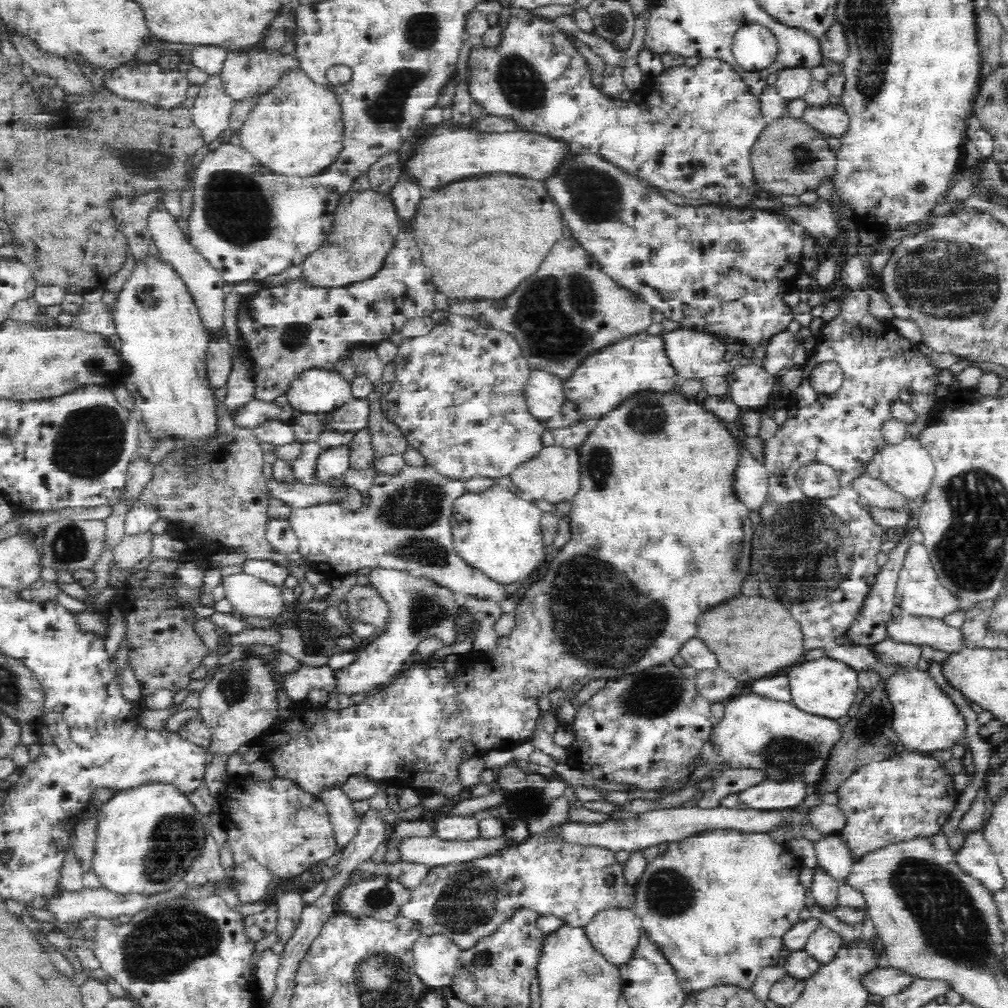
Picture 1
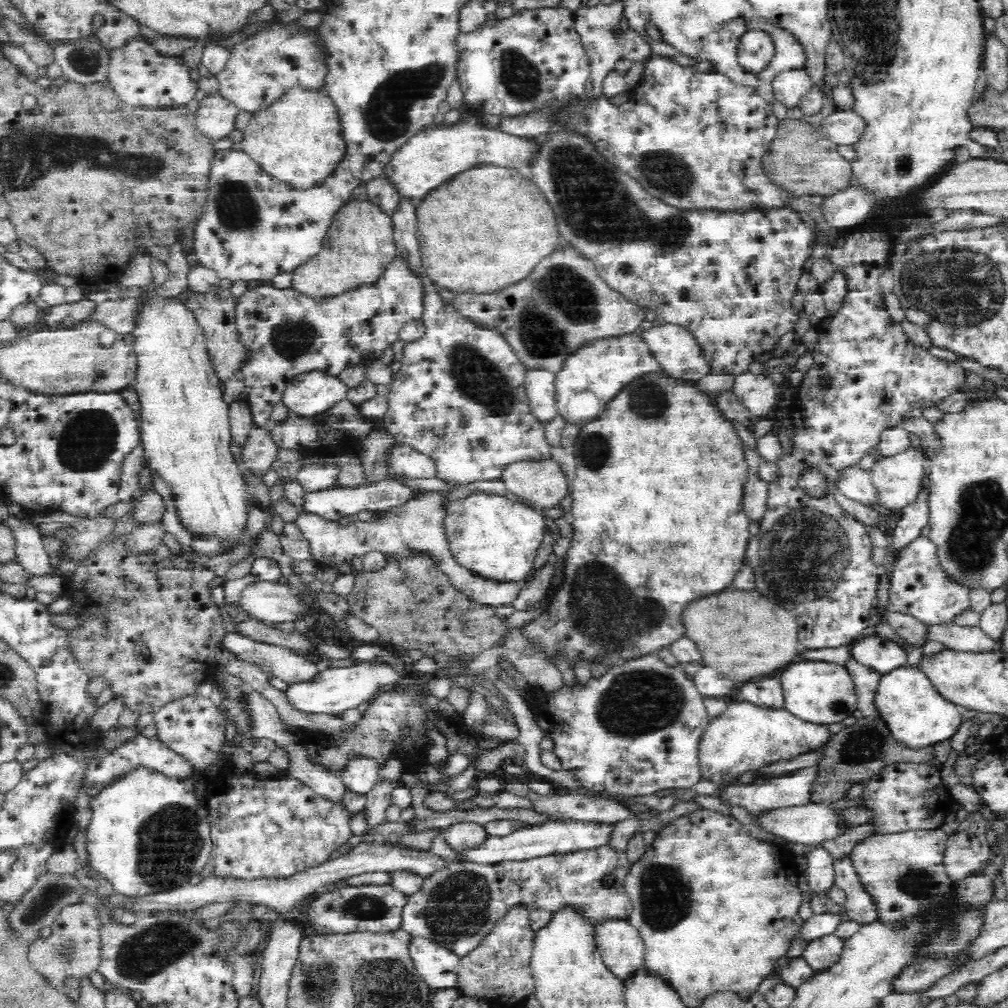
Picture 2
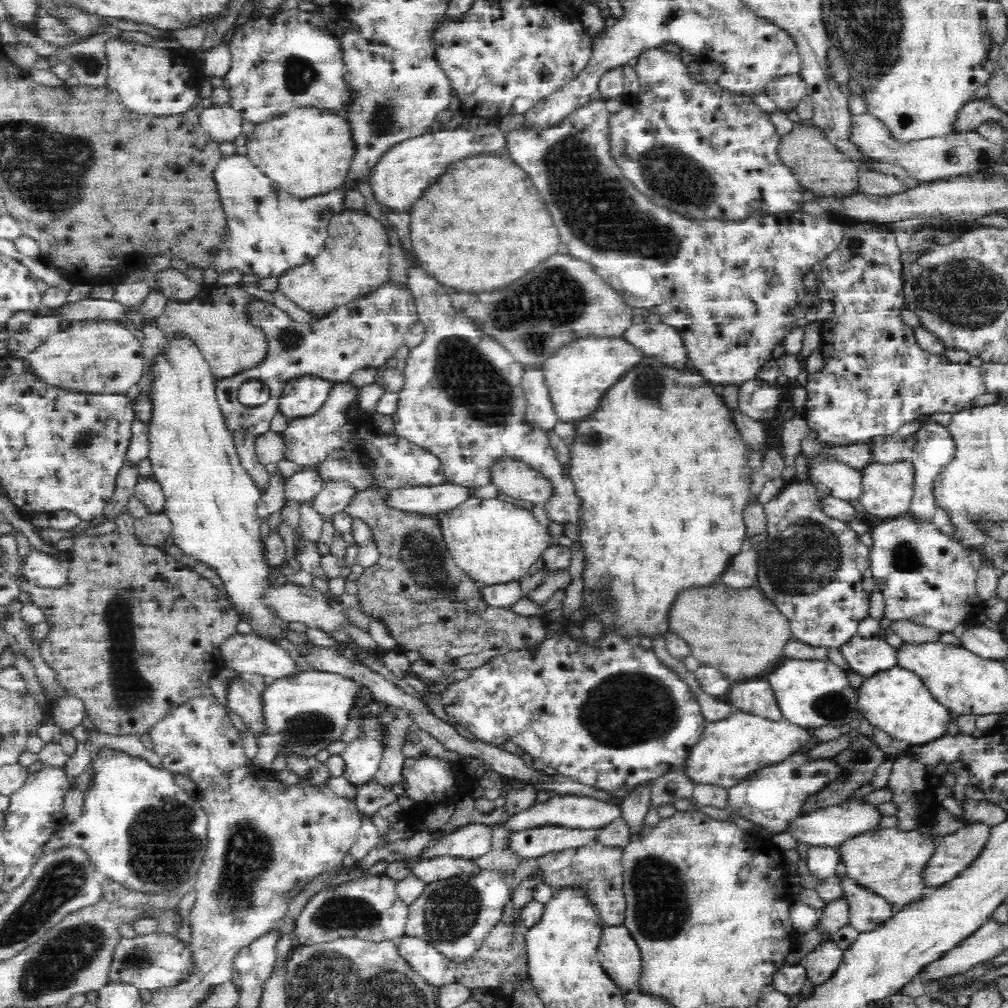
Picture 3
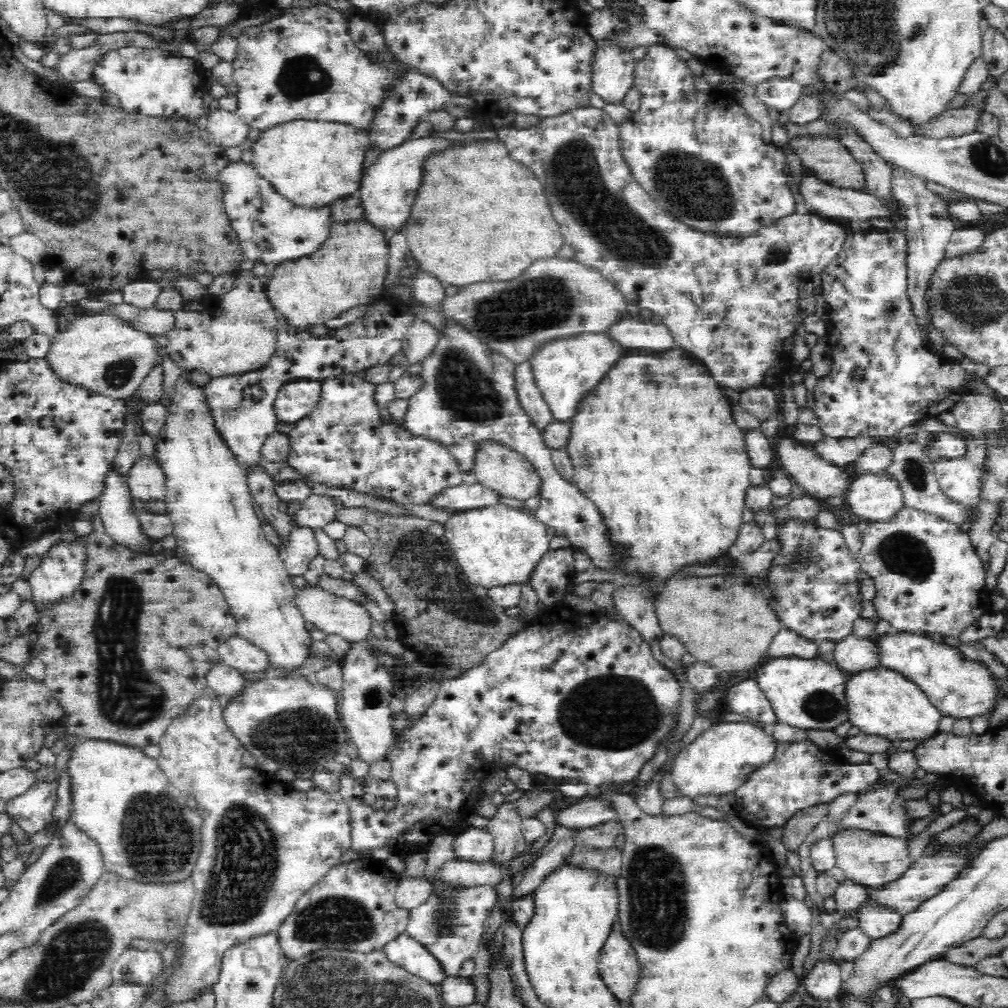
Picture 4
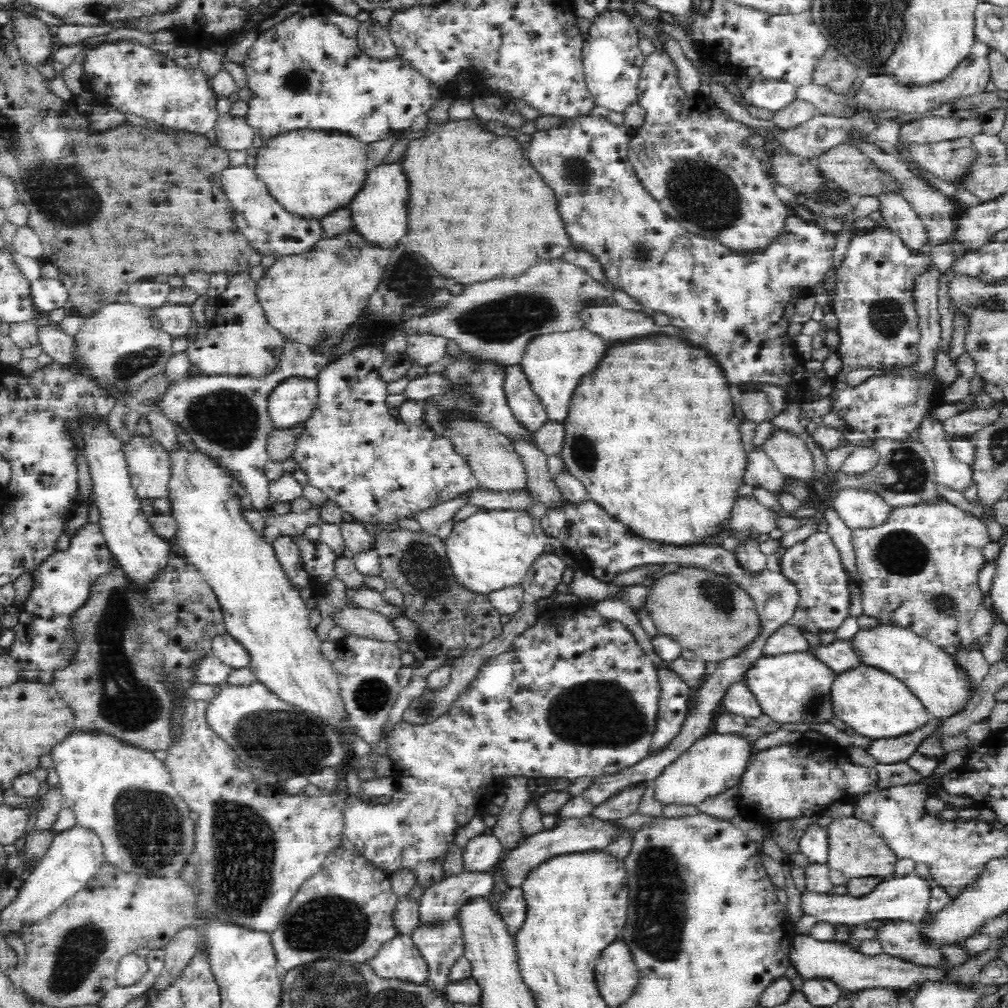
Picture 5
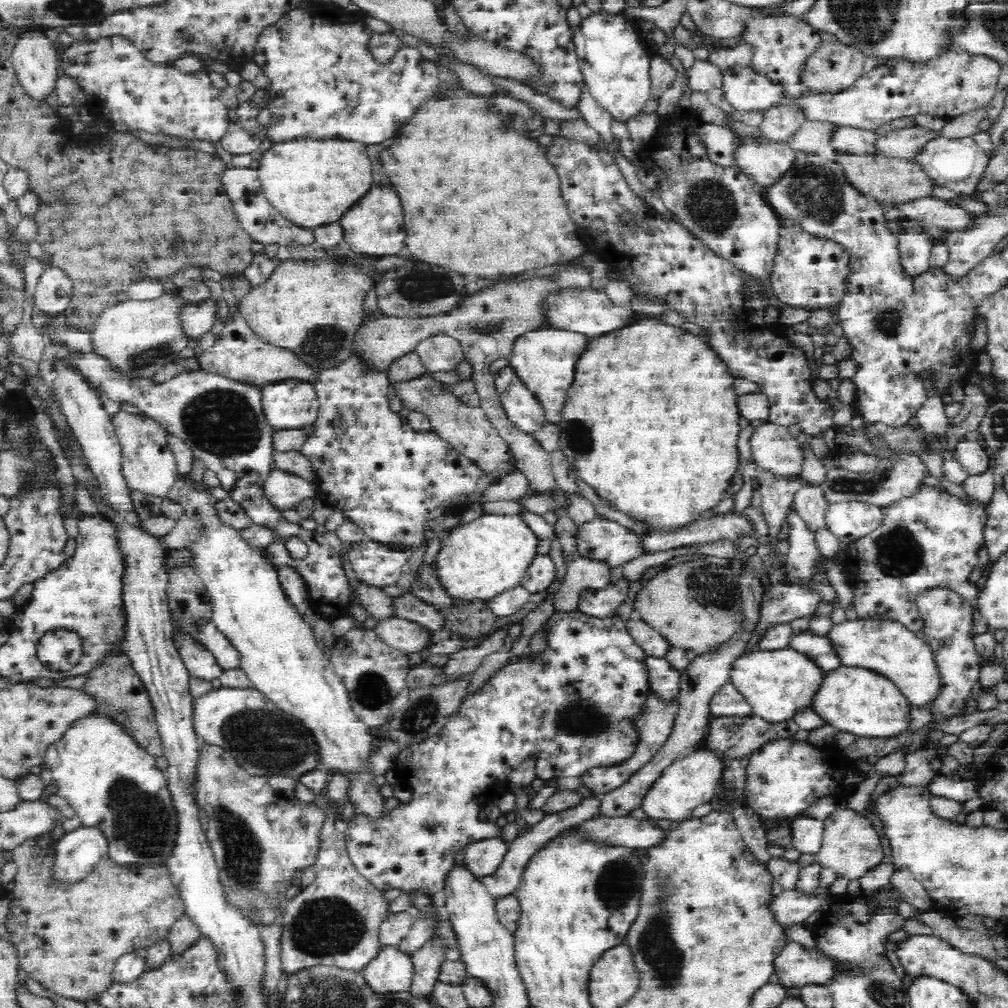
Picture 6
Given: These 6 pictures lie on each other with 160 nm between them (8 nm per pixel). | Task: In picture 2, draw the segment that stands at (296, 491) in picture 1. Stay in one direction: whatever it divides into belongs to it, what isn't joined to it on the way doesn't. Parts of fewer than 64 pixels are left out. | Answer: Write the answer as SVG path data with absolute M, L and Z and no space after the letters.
M390 478L378 482L365 482L360 484L358 488L338 488L335 486L321 491L305 491L302 495L302 511L337 522L343 517L356 517L364 510L370 512L390 510L390 508L400 506L401 503L408 502L414 493L415 490L406 487L397 479Z

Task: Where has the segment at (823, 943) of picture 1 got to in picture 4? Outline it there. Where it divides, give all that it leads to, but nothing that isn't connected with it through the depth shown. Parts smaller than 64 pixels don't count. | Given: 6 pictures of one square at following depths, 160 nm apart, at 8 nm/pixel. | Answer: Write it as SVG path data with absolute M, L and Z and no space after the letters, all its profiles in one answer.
M832 957L818 960L808 972L804 983L807 993L815 1000L832 1001L840 992L842 968L840 961Z

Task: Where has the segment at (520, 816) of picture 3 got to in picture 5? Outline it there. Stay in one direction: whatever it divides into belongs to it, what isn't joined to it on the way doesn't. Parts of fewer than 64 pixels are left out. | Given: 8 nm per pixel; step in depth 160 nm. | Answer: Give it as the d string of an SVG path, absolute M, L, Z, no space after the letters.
M638 784L634 788L621 790L604 802L597 804L590 812L592 818L611 822L617 818L626 818L638 810L638 801L642 796L645 784Z

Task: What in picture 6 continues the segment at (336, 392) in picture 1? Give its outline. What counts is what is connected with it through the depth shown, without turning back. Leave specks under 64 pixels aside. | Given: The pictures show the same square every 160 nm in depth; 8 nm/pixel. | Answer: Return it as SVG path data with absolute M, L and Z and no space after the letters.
M292 378L267 383L261 393L266 420L275 431L300 429L316 420L319 402L310 382Z

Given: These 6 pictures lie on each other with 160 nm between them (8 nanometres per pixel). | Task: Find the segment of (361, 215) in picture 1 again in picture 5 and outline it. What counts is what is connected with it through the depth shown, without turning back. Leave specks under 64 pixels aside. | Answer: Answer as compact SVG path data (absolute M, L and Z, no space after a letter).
M353 229L323 238L302 254L277 257L258 280L258 301L285 339L329 354L352 324L362 322L364 305L376 292L390 253L390 248L368 243Z

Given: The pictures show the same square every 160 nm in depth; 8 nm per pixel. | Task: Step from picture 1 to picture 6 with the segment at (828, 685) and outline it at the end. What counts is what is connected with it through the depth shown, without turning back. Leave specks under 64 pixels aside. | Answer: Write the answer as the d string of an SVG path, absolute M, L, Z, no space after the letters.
M792 647L780 650L743 652L732 664L730 681L746 697L754 715L779 724L793 720L802 709L811 708L825 673L812 659Z

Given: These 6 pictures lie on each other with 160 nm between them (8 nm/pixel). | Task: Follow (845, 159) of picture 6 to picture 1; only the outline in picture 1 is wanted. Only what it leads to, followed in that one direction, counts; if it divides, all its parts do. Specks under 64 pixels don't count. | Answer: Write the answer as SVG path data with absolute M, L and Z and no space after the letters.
M782 116L767 123L749 150L755 186L778 196L815 191L824 180L832 180L835 173L835 152L825 142L825 134L801 118Z

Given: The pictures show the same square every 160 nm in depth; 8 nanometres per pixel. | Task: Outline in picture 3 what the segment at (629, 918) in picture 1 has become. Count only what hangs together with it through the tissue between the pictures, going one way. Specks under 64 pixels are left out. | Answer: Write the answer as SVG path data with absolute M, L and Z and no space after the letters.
M606 926L600 938L597 960L611 980L627 993L639 986L642 954L626 926Z

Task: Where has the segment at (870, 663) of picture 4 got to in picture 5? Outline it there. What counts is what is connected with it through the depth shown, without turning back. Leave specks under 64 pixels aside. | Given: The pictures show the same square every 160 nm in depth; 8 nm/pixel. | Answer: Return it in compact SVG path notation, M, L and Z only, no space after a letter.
M836 639L830 646L818 644L816 648L811 648L812 654L815 654L820 661L828 665L837 675L844 674L852 668L862 666L862 657L858 655L858 649L854 647L851 639Z

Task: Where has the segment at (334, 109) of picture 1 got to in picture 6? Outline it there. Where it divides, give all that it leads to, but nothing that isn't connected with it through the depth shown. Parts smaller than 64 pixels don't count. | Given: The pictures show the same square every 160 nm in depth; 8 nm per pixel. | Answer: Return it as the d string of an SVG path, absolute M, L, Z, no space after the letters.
M293 138L263 152L257 173L268 202L298 226L319 227L339 221L372 182L372 164L363 142Z

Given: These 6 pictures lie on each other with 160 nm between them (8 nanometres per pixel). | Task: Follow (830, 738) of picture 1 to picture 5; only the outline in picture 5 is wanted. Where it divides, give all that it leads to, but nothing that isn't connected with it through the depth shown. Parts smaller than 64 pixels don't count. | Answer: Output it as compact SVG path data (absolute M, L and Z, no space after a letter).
M708 733L684 749L680 756L666 765L662 774L653 780L656 799L663 805L676 803L696 806L707 798L718 796L734 786L739 786L754 754L754 743L742 733Z

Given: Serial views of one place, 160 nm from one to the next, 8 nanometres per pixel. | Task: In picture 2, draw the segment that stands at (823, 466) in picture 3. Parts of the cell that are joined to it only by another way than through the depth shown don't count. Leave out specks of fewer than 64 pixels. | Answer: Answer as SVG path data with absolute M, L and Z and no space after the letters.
M858 465L841 473L836 488L849 500L860 502L865 506L880 503L880 496L872 483L870 472L859 468Z

